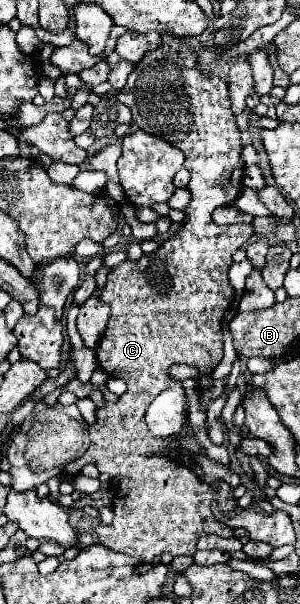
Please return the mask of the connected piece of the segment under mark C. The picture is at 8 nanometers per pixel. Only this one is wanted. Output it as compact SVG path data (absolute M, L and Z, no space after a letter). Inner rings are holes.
M168 30L162 34L162 44L156 50L146 52L146 56L134 66L134 72L128 76L128 84L124 90L118 92L118 100L128 104L128 108L134 114L134 124L158 138L174 136L174 132L180 132L180 138L174 144L184 152L184 168L190 172L190 204L182 210L186 214L182 228L176 234L170 234L170 238L160 244L160 248L152 254L142 256L136 262L124 260L116 268L110 270L106 288L100 294L100 300L110 306L110 320L106 326L106 332L96 348L96 356L100 362L100 368L112 376L122 378L128 384L128 392L118 398L118 402L106 402L104 408L98 408L98 422L88 428L90 432L90 448L86 454L74 462L70 462L64 468L64 474L78 474L82 466L96 462L100 472L108 472L112 476L120 476L120 488L114 496L114 522L110 526L96 526L94 536L96 542L114 550L122 552L126 556L152 560L156 554L170 552L172 556L194 556L196 554L196 542L204 534L218 534L222 538L232 536L232 528L220 524L214 520L214 514L210 510L210 504L214 496L218 496L218 506L222 512L230 512L236 504L236 498L228 498L232 494L232 488L226 482L206 484L202 482L190 468L172 462L170 458L164 458L164 446L168 440L162 440L158 436L152 436L146 428L144 414L154 396L158 396L162 390L166 390L166 384L172 382L168 368L172 364L190 364L200 370L200 392L208 386L212 380L210 374L216 368L216 364L224 356L224 336L222 336L222 318L224 312L230 308L234 298L234 288L228 282L228 268L232 266L232 256L238 248L242 248L252 236L254 226L252 224L234 224L234 226L216 226L212 222L212 212L216 206L232 204L240 190L242 190L242 174L244 174L244 162L240 160L240 152L244 148L240 140L240 130L236 126L236 116L230 110L230 98L228 98L228 84L218 74L204 74L198 70L198 54L184 42L184 38L172 36Z

